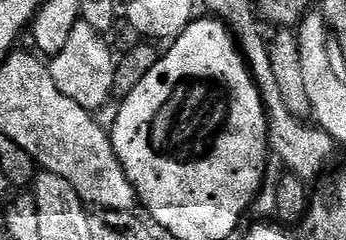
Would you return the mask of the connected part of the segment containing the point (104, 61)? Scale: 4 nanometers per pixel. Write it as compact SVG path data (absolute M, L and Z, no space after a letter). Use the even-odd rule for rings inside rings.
M83 21L76 22L76 24L74 25L74 29L70 33L70 37L67 38L66 40L66 45L62 45L62 49L58 52L58 54L51 56L50 59L50 70L52 76L54 77L54 85L58 85L58 89L62 93L66 93L66 97L70 97L70 101L78 101L78 105L82 105L83 107L85 107L86 110L91 111L93 113L99 112L98 111L99 107L102 106L103 103L106 102L107 99L111 97L112 87L114 91L114 88L117 86L118 83L118 67L117 64L114 62L114 55L112 59L111 49L108 48L107 45L104 44L103 41L100 39L103 39L101 32L96 31L94 28L90 26L89 23L85 23Z

